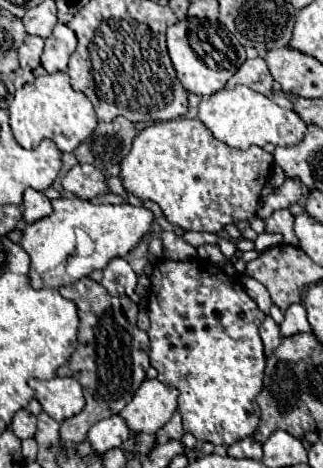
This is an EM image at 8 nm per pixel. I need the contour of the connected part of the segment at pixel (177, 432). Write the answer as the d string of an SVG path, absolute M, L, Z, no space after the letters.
M175 412L173 418L155 434L155 444L151 446L151 450L161 446L161 444L165 444L165 442L169 442L169 440L181 440L183 434L185 434L185 430L181 426L181 414Z

